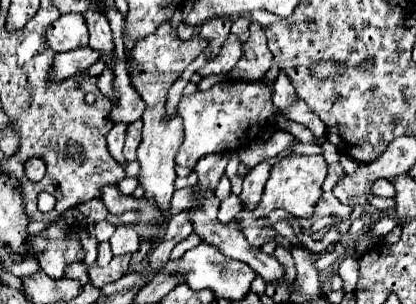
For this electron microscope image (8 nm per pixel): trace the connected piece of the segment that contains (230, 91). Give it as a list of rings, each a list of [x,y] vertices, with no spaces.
[[[265,77],[257,81],[221,81],[213,85],[207,91],[197,91],[195,95],[183,97],[179,101],[179,115],[183,119],[185,129],[185,141],[177,153],[177,165],[193,169],[201,155],[209,153],[221,153],[221,151],[237,151],[239,147],[247,145],[253,137],[257,139],[263,129],[267,127],[269,119],[273,115],[283,115],[287,121],[303,123],[313,131],[315,137],[325,135],[325,125],[313,113],[305,101],[297,99],[287,109],[279,109],[273,105],[273,83],[269,83]]]

